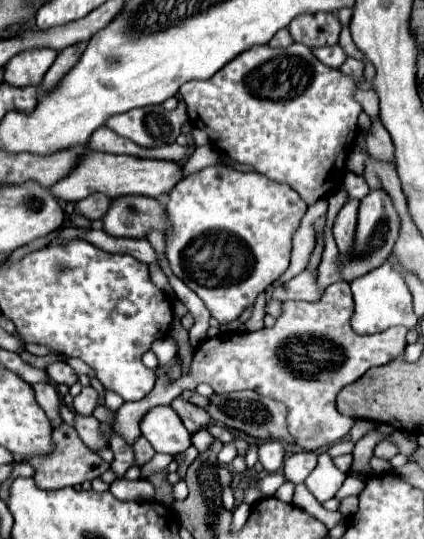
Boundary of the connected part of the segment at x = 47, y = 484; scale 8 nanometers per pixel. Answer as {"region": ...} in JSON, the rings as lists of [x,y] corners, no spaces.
{"region":[[[64,421],[54,429],[52,433],[54,439],[54,455],[42,455],[42,457],[32,457],[28,459],[28,463],[34,463],[32,467],[36,469],[34,481],[40,489],[64,489],[64,487],[78,487],[84,481],[92,481],[96,477],[100,477],[104,471],[110,469],[110,463],[106,463],[104,459],[100,459],[98,453],[90,451],[82,439],[78,439],[78,433],[72,425],[66,425]]]}

